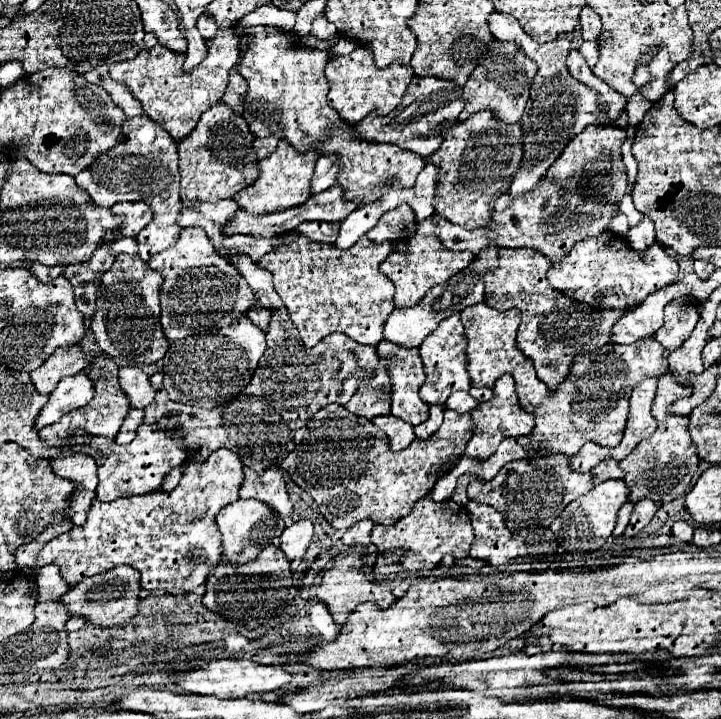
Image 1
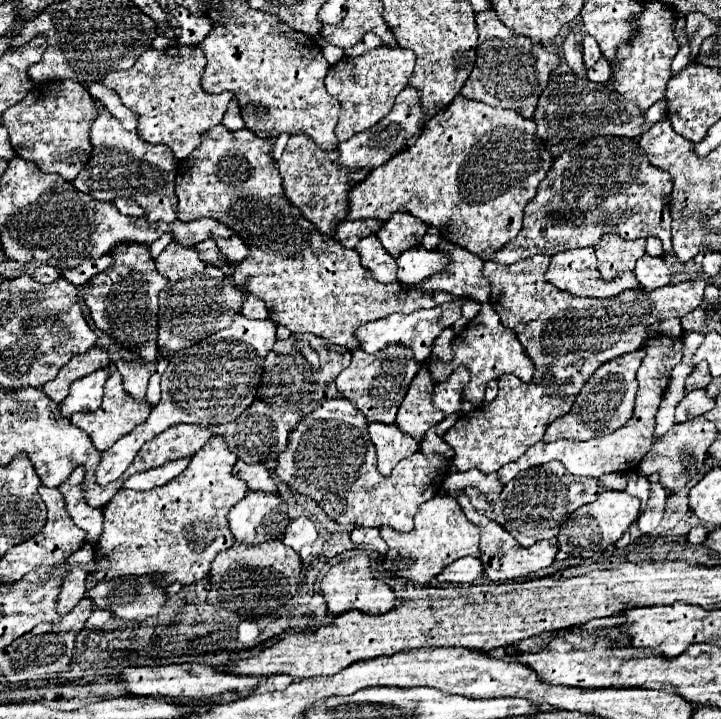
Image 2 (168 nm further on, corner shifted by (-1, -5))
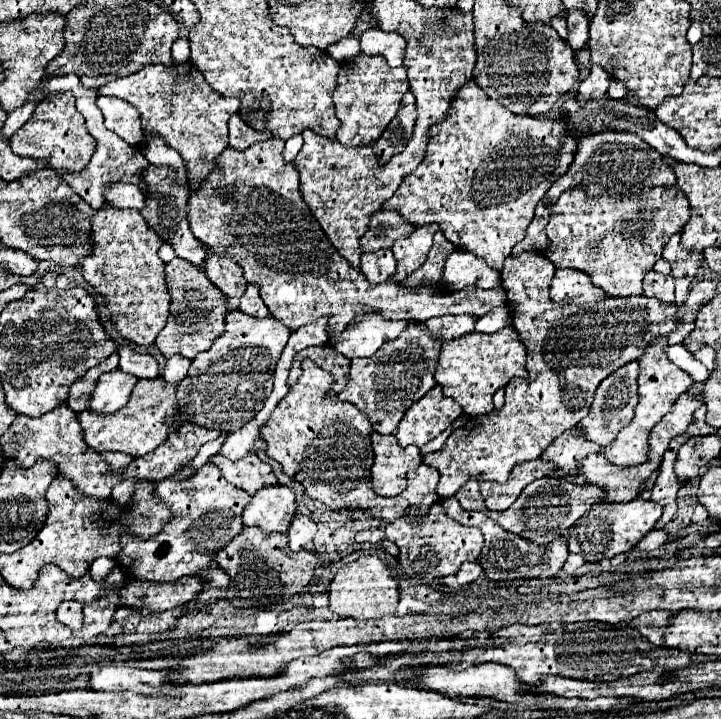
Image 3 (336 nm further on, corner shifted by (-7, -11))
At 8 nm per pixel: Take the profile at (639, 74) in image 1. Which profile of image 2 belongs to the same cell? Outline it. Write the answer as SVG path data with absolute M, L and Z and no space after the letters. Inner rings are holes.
M662 2L646 4L644 12L638 18L636 38L628 44L622 44L616 54L618 68L614 72L614 88L626 100L634 102L642 112L646 112L656 100L660 100L664 96L666 84L672 76L670 64L678 52L678 42L672 34L674 18L676 18L676 12L672 6L662 4Z

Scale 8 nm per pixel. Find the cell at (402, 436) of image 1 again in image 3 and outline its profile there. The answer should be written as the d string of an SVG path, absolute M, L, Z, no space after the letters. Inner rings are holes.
M372 432L374 462L370 468L372 490L378 496L398 496L406 488L406 474L416 470L422 462L420 448L402 448L396 436L384 436Z

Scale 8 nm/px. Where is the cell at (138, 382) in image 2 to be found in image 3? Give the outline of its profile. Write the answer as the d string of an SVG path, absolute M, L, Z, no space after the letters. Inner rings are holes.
M122 346L120 354L120 368L136 378L158 378L158 362L152 354L142 354L132 350L130 346Z

